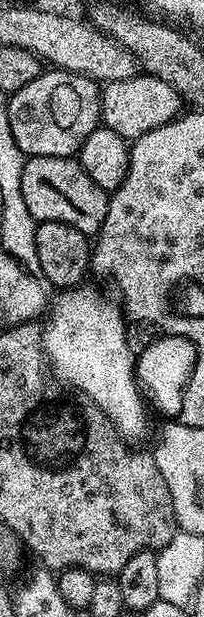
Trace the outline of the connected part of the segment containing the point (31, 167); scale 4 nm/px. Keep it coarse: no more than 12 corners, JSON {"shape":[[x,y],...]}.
{"shape":[[74,156],[27,157],[20,192],[35,223],[94,236],[108,191]]}

